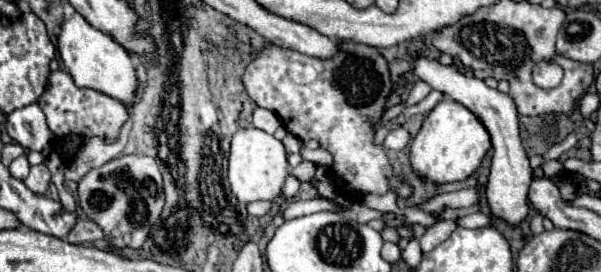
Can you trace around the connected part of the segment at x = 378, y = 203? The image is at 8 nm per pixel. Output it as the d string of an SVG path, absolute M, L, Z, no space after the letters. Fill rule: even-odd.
M393 192L385 194L385 196L363 196L361 200L365 206L381 210L381 212L399 212L397 208L397 198L393 196Z

